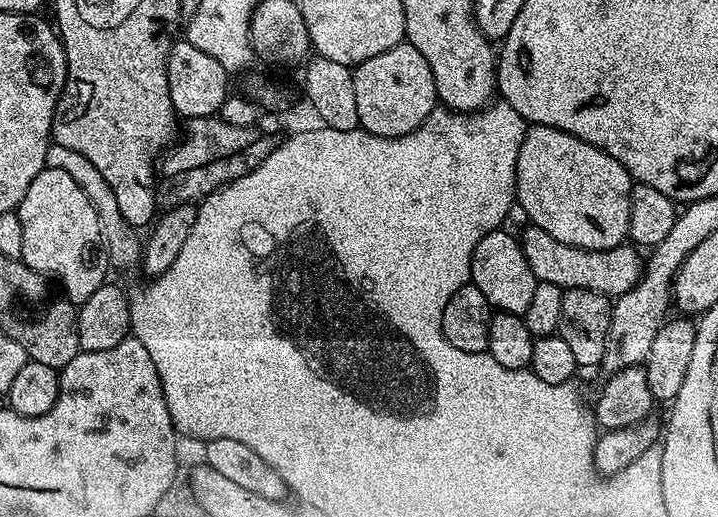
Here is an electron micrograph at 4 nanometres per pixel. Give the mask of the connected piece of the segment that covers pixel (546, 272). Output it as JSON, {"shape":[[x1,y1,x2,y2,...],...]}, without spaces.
{"shape":[[535,226,525,227,521,232,524,233,519,233,518,239,526,254,526,262,530,262,530,270,539,282,550,282,565,290,594,290,603,296,615,298,626,294,626,290,640,281,642,256,631,243,625,242,610,250,582,250,578,246,558,242,558,238,550,238,546,230]]}

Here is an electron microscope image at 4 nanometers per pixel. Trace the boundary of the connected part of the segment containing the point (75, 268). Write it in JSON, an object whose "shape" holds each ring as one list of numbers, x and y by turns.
{"shape":[[45,167,30,182,26,198,22,198,18,215,22,224,20,259,35,272,60,279,59,287,73,304,79,306,106,282,106,253,100,242,98,214,90,206,90,198,82,194,82,186,63,170]]}

